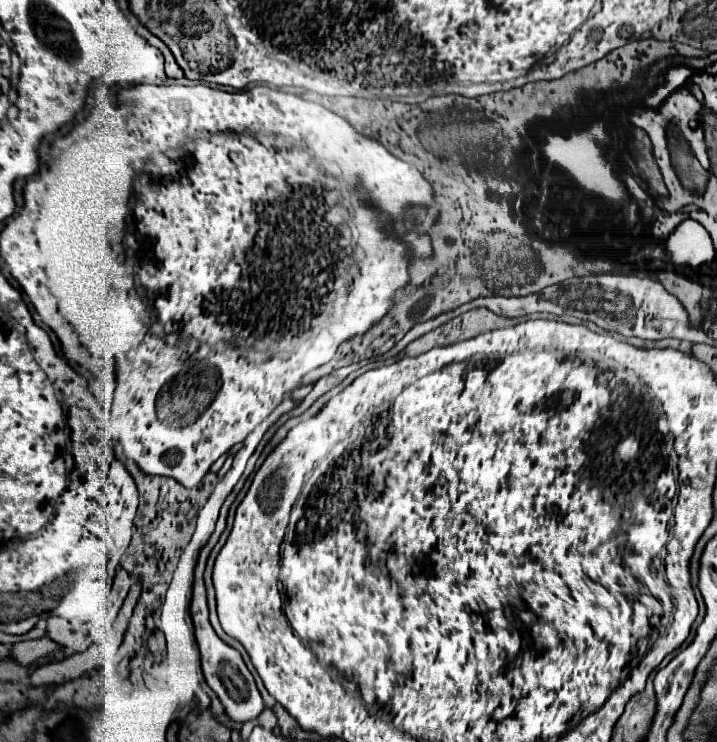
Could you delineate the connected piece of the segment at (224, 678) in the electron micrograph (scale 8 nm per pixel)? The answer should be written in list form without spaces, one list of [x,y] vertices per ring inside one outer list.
[[[195,580],[195,584],[193,584],[191,612],[193,612],[193,624],[195,624],[195,638],[197,638],[197,644],[201,650],[201,668],[203,668],[205,682],[219,696],[223,708],[231,720],[247,722],[247,720],[257,718],[261,714],[261,710],[265,708],[265,704],[261,700],[261,694],[255,686],[255,680],[253,680],[251,672],[247,670],[241,654],[235,648],[227,646],[217,636],[217,632],[213,630],[213,626],[209,622],[209,608],[207,608],[207,594],[205,594],[205,582],[203,580]]]

